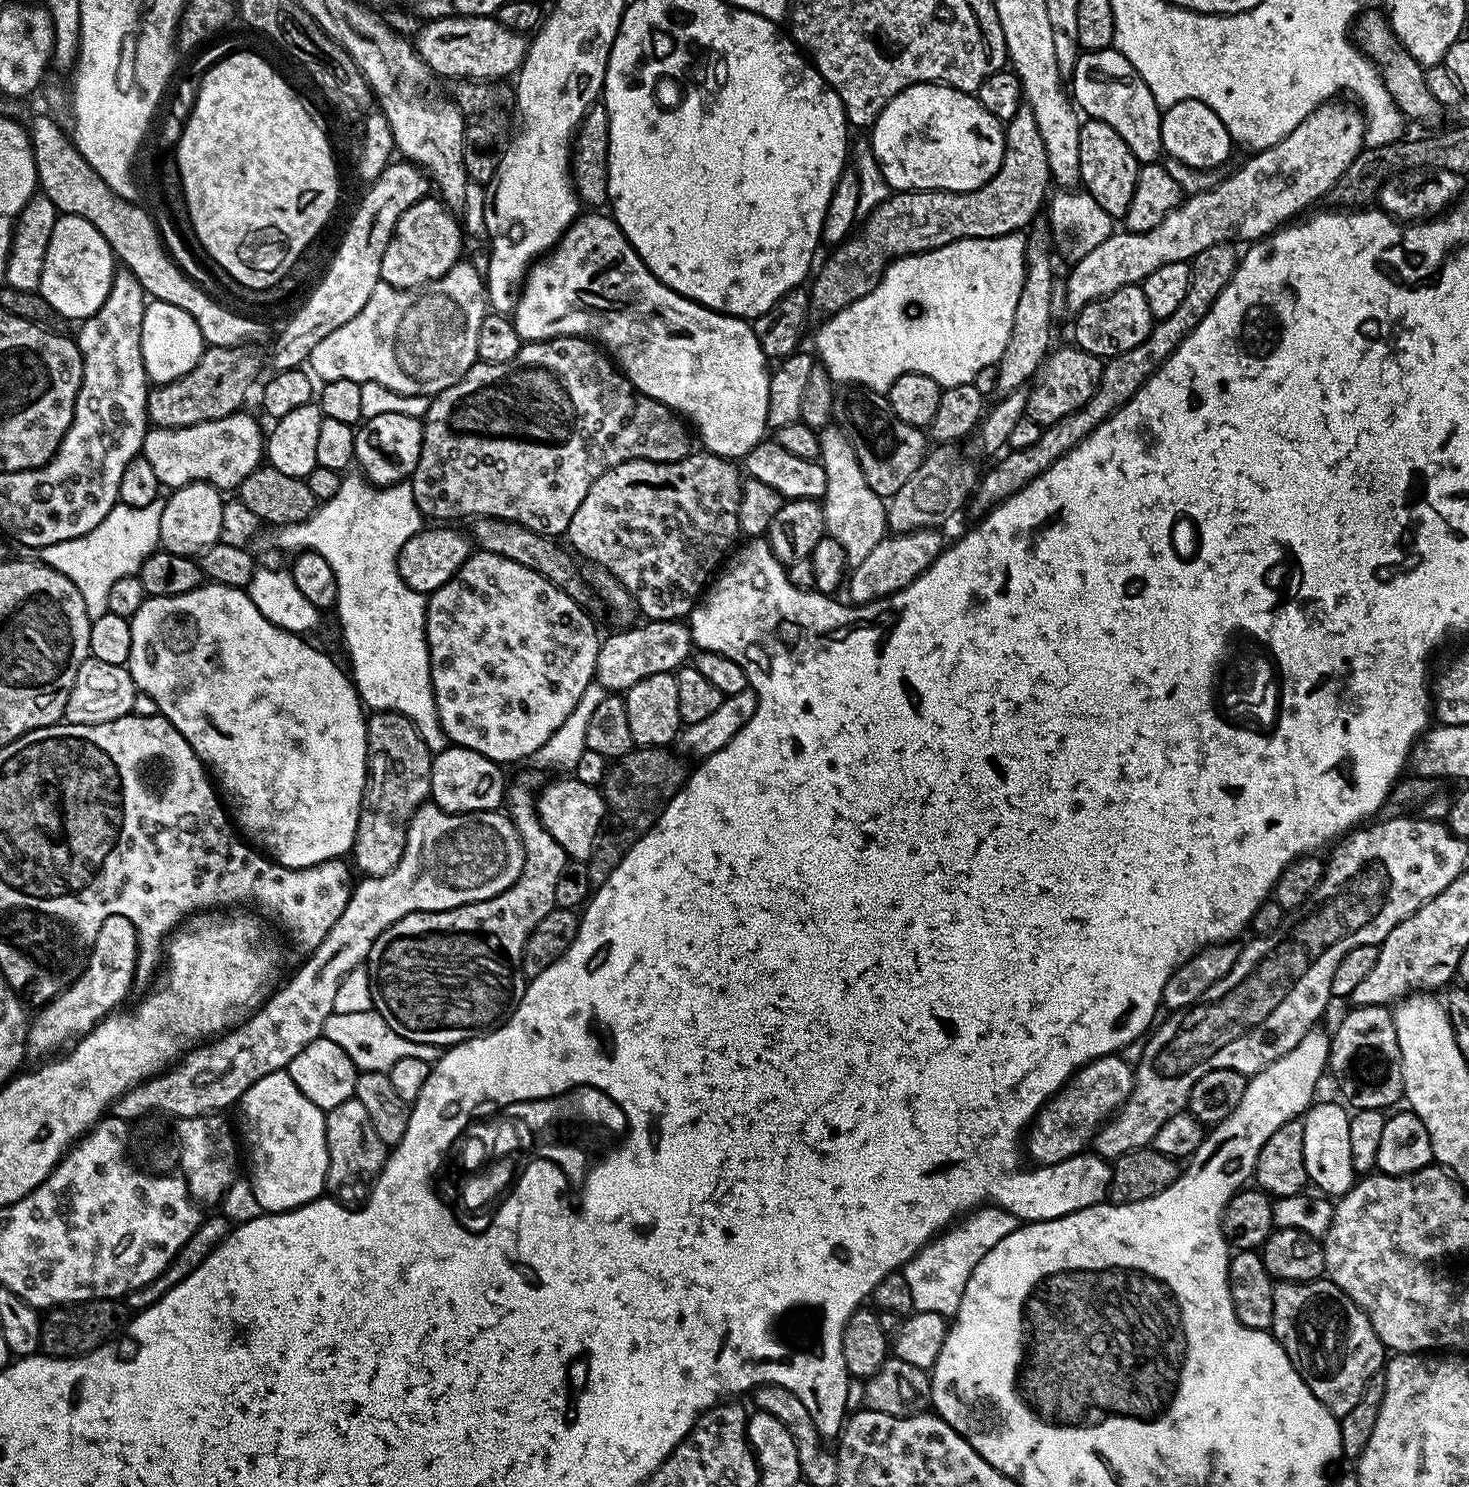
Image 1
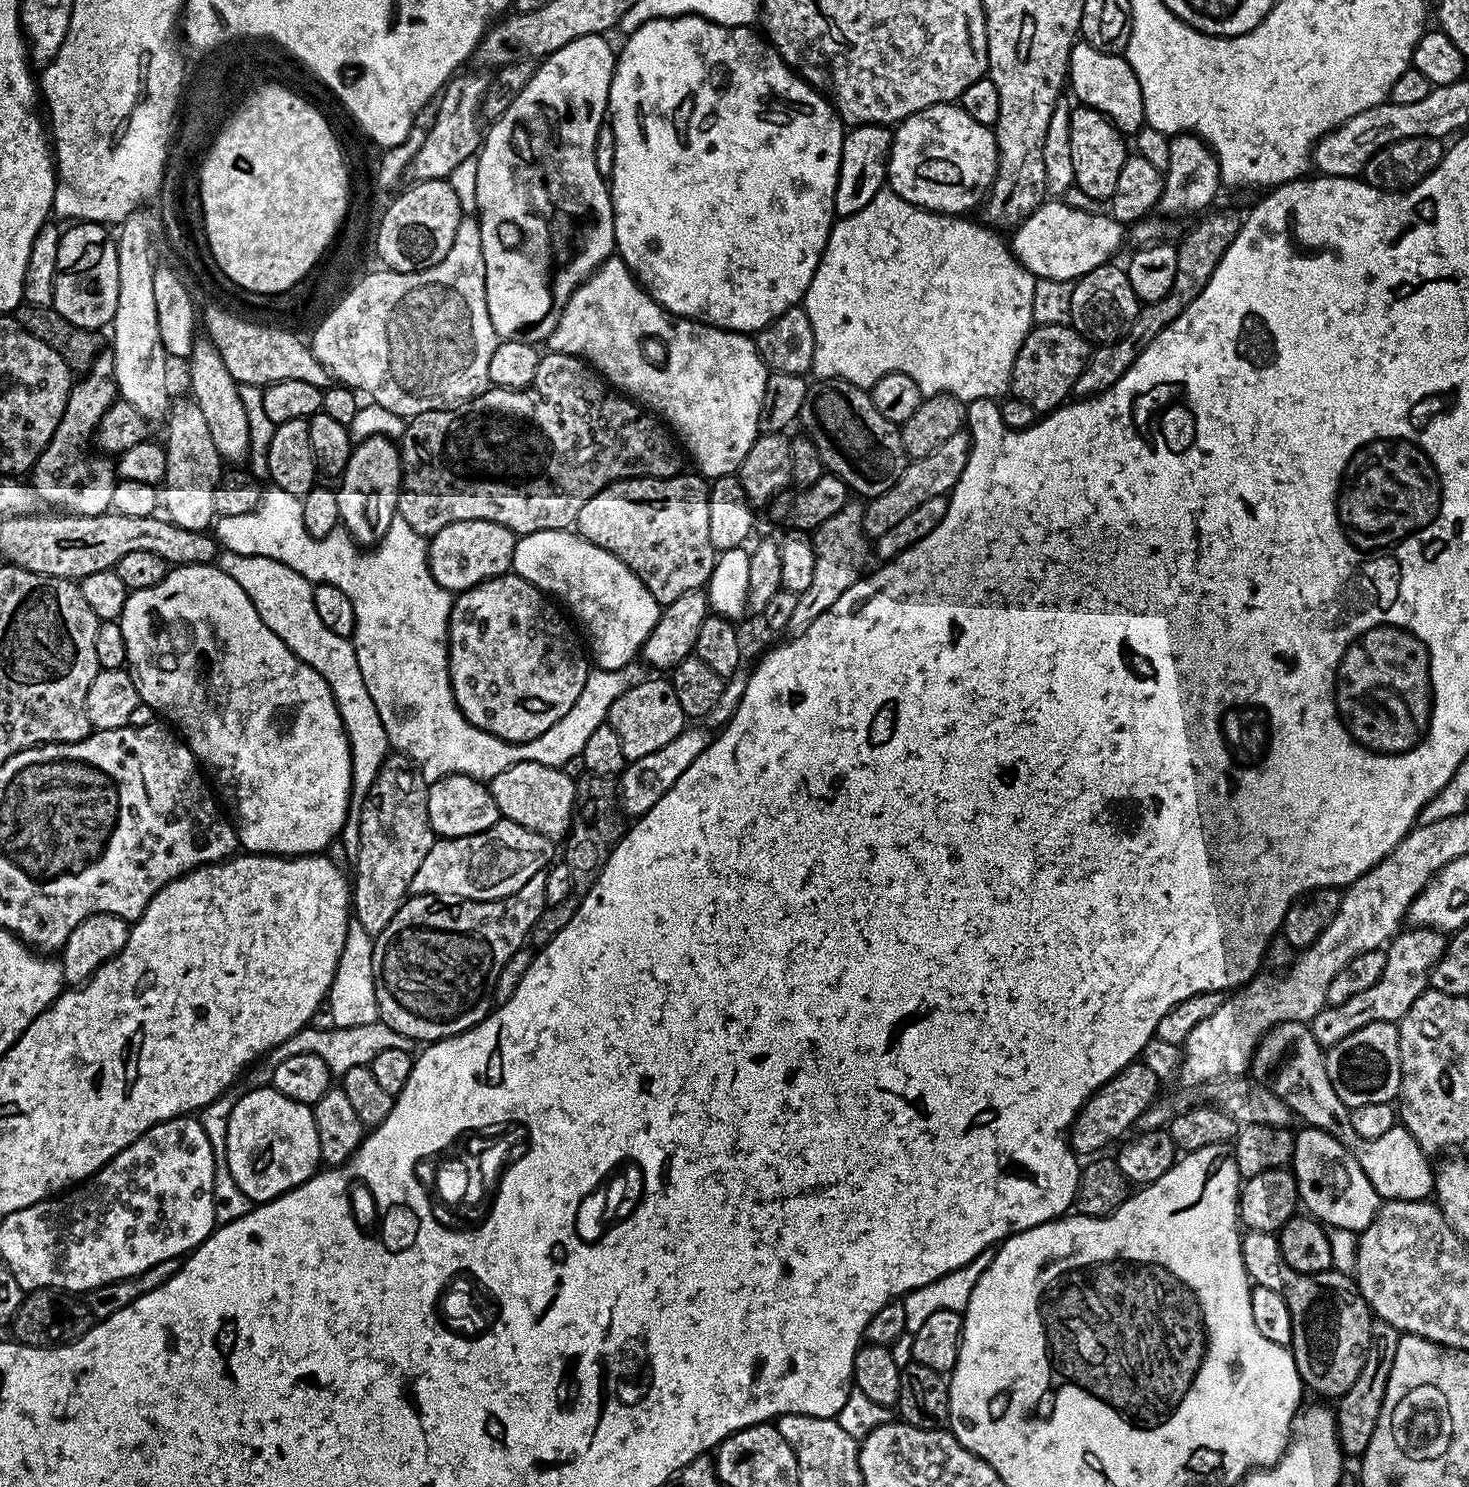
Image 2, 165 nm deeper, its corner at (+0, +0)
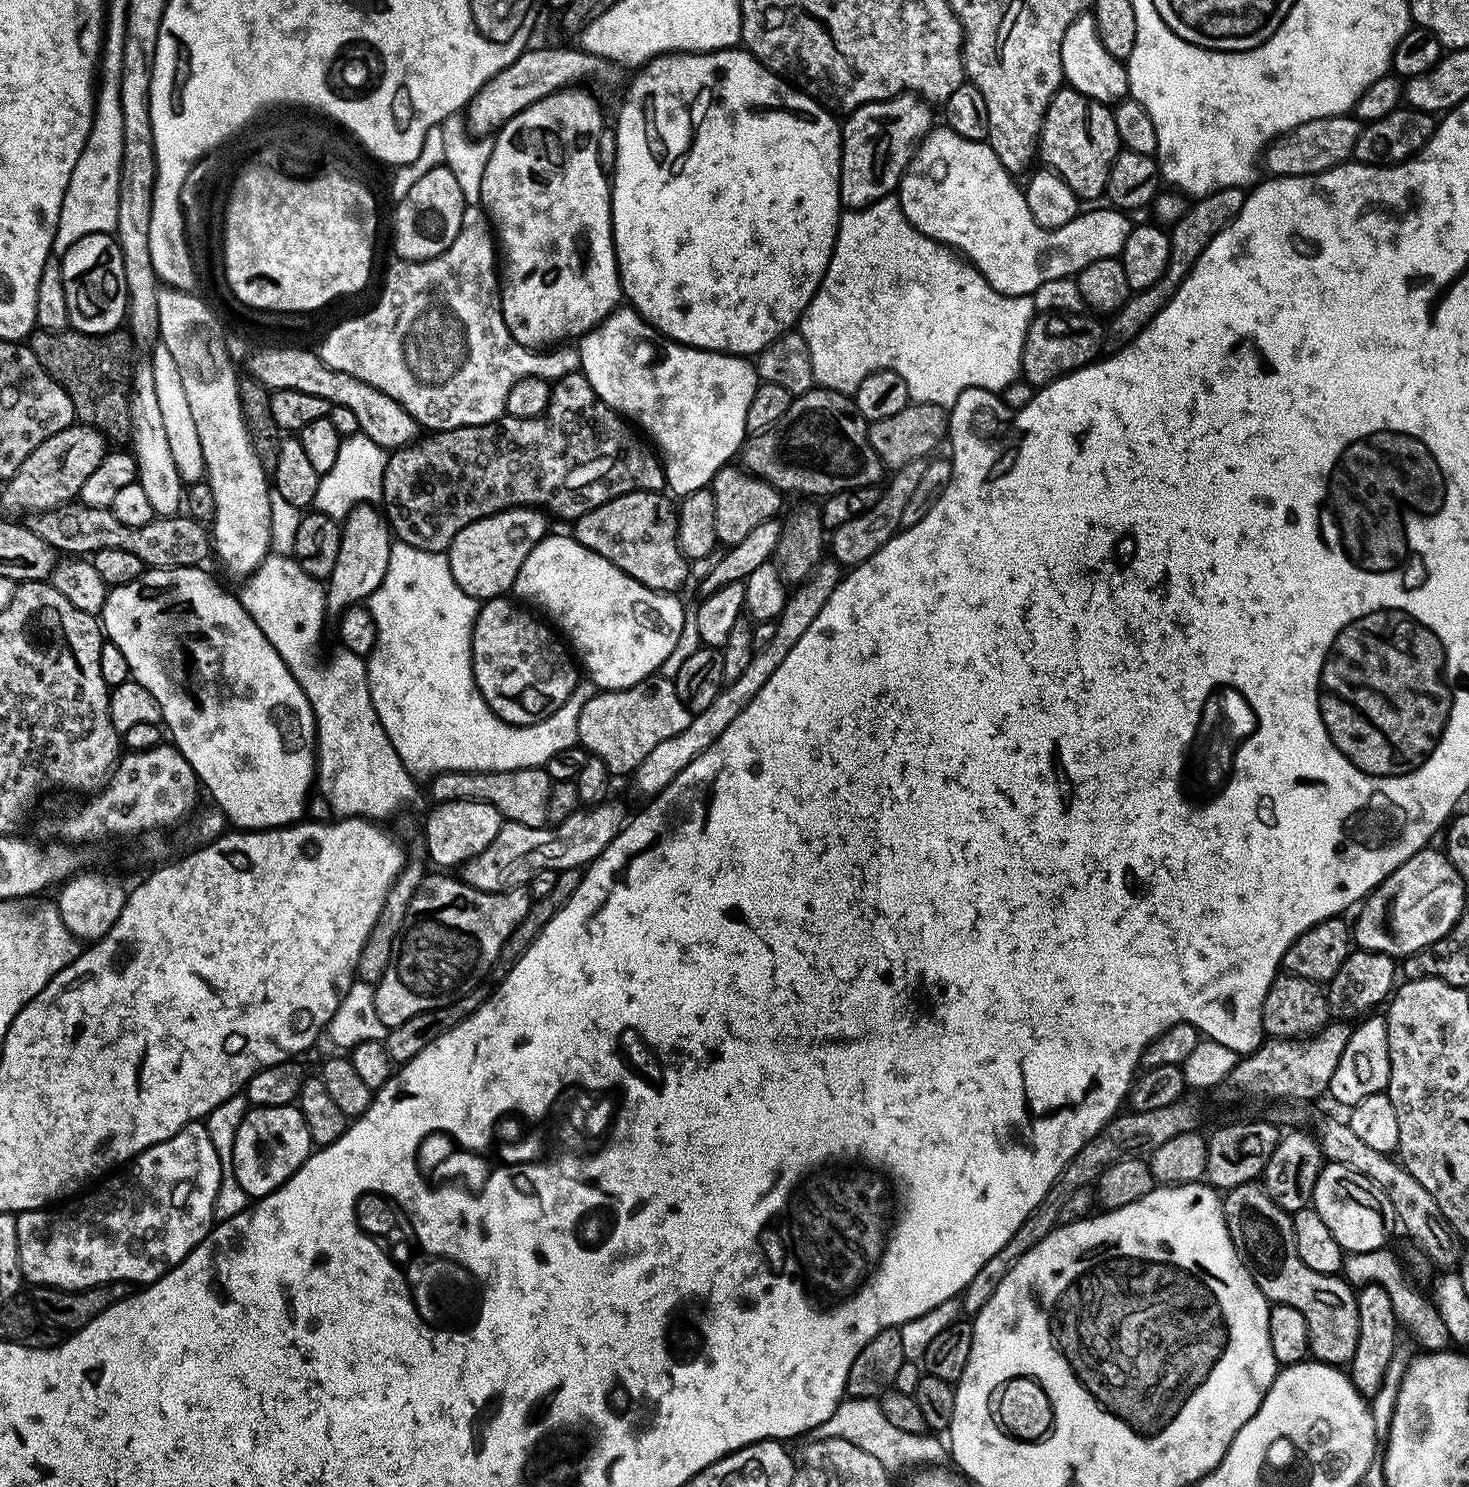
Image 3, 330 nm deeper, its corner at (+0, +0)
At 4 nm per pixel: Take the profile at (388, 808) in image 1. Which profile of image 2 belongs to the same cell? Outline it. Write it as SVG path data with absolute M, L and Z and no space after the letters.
M389 754L382 770L378 770L378 778L374 778L374 786L359 805L360 849L354 858L356 880L354 876L350 912L373 938L390 926L390 918L408 899L414 874L418 874L418 866L438 839L430 826L428 785L411 758Z

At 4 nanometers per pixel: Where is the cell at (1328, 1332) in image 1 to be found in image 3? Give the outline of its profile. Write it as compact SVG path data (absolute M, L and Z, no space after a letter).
M1263 1183L1234 1186L1223 1193L1222 1199L1234 1250L1238 1250L1258 1290L1272 1304L1294 1306L1301 1312L1308 1327L1309 1353L1321 1364L1344 1366L1351 1362L1358 1346L1358 1306L1353 1285L1339 1275L1318 1274L1298 1258L1291 1215L1266 1194Z

